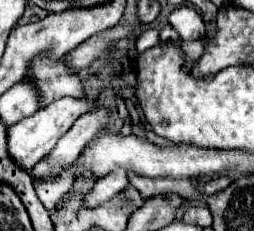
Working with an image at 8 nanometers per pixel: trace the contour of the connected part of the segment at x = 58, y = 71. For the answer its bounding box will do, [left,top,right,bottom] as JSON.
[26,57,82,107]

